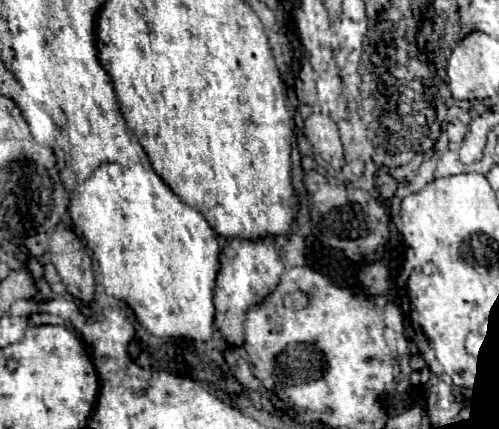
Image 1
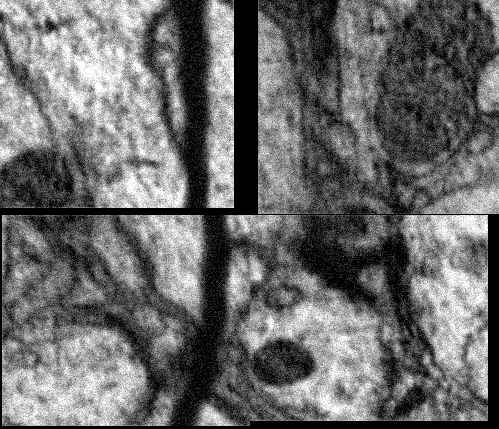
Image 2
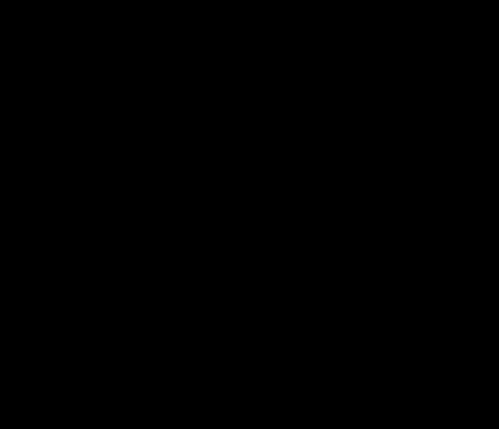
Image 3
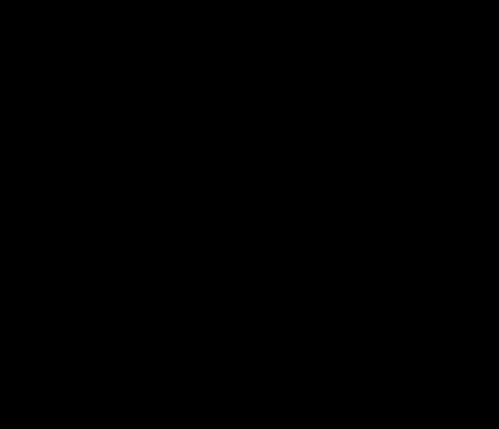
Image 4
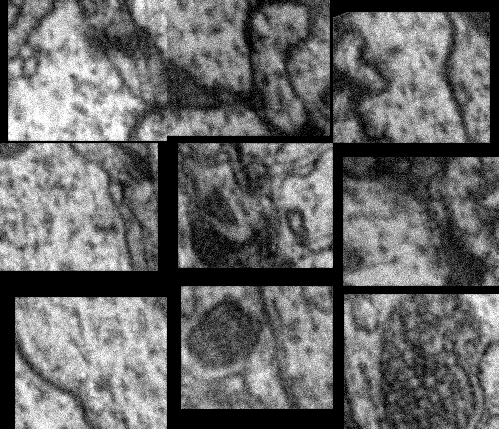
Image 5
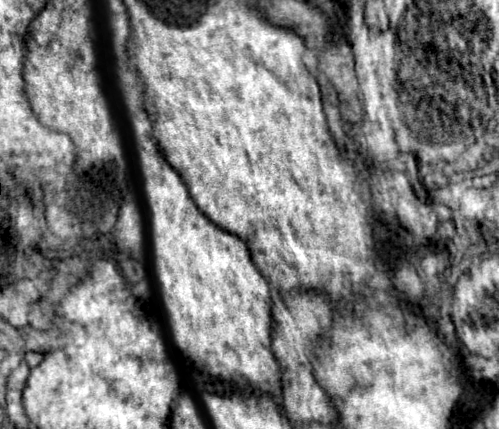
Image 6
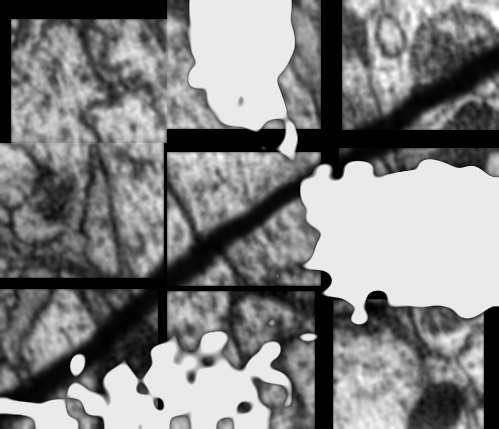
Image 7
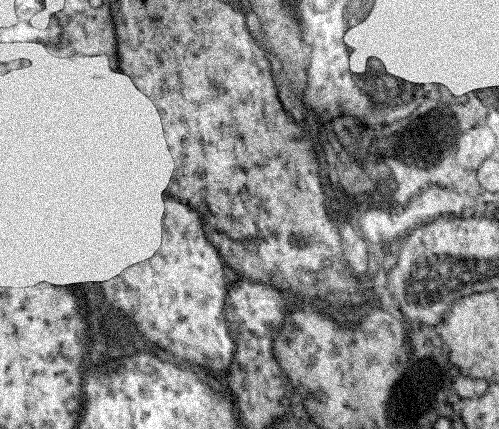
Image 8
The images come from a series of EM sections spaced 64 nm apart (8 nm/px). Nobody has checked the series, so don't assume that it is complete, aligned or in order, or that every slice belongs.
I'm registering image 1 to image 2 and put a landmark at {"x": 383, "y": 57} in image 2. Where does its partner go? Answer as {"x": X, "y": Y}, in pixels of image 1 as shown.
{"x": 356, "y": 47}

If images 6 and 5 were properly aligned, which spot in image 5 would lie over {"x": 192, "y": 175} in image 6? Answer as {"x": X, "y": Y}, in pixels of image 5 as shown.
{"x": 26, "y": 335}

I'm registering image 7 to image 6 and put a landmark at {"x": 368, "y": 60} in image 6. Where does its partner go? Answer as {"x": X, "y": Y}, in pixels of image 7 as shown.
{"x": 384, "y": 76}

